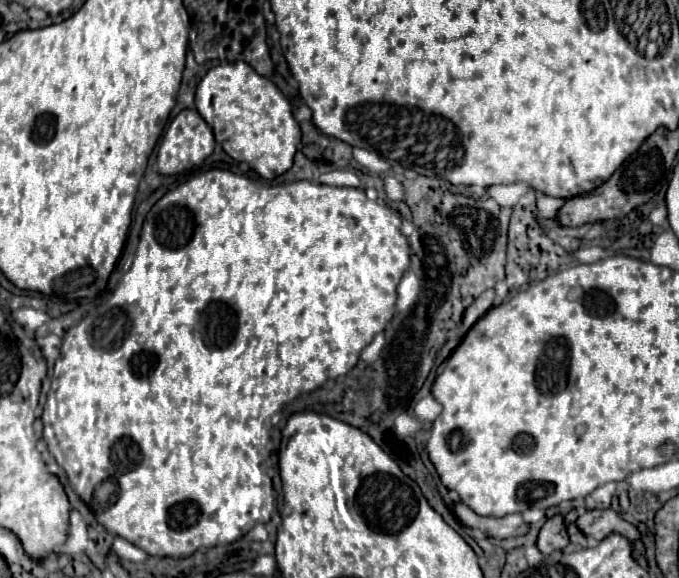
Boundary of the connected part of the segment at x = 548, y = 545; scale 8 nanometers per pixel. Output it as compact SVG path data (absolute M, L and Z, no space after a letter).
M553 516L549 518L543 528L539 530L539 538L537 538L537 548L543 554L551 554L555 550L563 550L569 544L569 536L567 536L567 526L563 524L563 516Z

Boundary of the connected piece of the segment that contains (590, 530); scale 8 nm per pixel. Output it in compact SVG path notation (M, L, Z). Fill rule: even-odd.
M589 510L585 514L579 514L577 518L577 528L585 534L585 536L591 536L595 540L603 540L607 534L611 532L617 532L629 540L635 542L635 550L633 550L633 556L637 558L637 562L643 562L645 558L639 554L639 532L633 524L629 524L627 520L623 520L615 510Z

